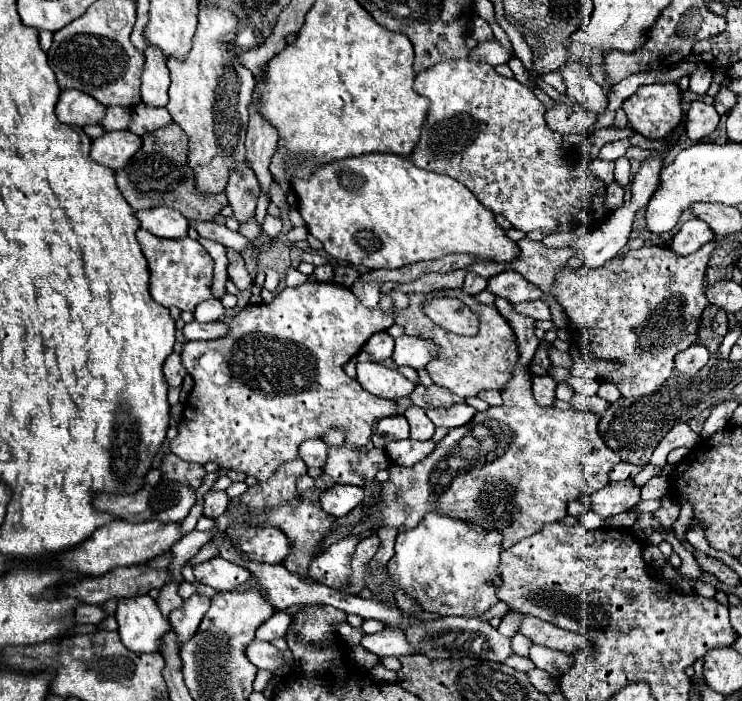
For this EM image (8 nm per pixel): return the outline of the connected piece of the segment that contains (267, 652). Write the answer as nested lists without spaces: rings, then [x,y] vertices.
[[[252,640],[246,648],[246,656],[248,660],[264,670],[272,670],[272,668],[282,668],[284,660],[282,660],[282,652],[278,648],[274,648],[270,642],[262,642],[262,640]]]

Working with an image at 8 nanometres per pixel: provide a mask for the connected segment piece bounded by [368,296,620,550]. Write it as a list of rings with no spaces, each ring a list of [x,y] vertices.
[[[496,298],[494,306],[510,326],[518,338],[520,362],[516,364],[514,376],[508,382],[508,388],[502,392],[504,404],[498,408],[488,408],[486,412],[478,412],[468,424],[450,430],[442,442],[434,448],[430,456],[420,460],[418,464],[406,468],[392,464],[388,468],[390,480],[382,484],[380,504],[370,508],[368,518],[380,518],[380,526],[392,526],[400,532],[412,530],[422,522],[428,512],[440,512],[452,516],[456,520],[464,520],[470,524],[480,524],[486,530],[498,530],[504,536],[502,548],[510,548],[522,538],[538,532],[544,524],[558,522],[566,518],[566,506],[570,500],[582,494],[594,494],[602,490],[610,482],[610,468],[620,462],[620,456],[612,452],[598,434],[600,416],[594,412],[582,412],[576,408],[558,410],[558,408],[540,408],[532,396],[532,386],[528,382],[528,364],[540,344],[534,330],[534,320],[514,312],[514,306],[508,300]]]

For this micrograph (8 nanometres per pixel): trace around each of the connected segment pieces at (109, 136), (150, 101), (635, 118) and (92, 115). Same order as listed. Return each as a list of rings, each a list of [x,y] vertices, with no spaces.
[[[130,130],[104,132],[98,140],[92,142],[90,156],[112,170],[120,170],[134,156],[138,148],[140,148],[140,138]]]
[[[146,40],[144,56],[146,56],[146,64],[144,64],[142,86],[140,86],[142,102],[154,108],[166,106],[168,86],[170,86],[170,72],[166,68],[166,56],[158,48],[148,44],[148,40]]]
[[[646,84],[646,86],[640,86],[630,98],[624,100],[622,108],[628,116],[630,128],[648,140],[664,140],[684,122],[684,108],[682,108],[678,84]]]
[[[64,90],[56,104],[56,116],[62,124],[70,126],[86,126],[98,124],[106,112],[106,106],[98,104],[92,96],[80,90]]]

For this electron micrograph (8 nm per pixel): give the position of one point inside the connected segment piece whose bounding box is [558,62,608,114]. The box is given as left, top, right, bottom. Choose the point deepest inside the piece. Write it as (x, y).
(581, 87)

